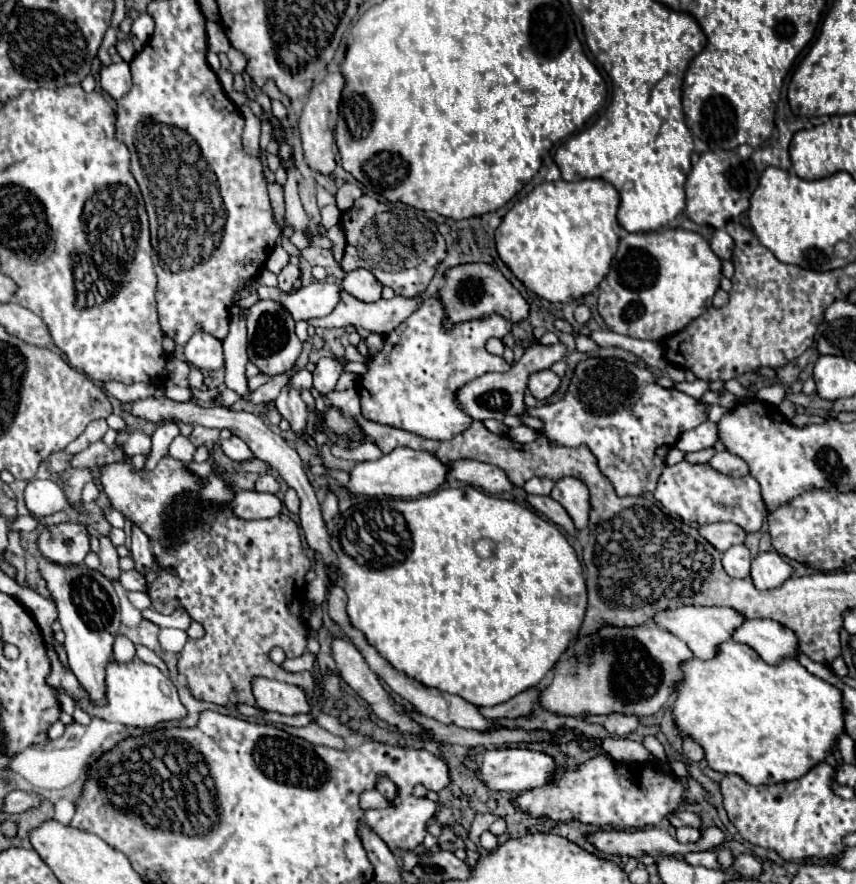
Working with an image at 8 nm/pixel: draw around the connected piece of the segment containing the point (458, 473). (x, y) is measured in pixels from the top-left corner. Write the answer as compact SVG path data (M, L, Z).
M449 462L447 464L447 482L467 482L475 488L481 488L489 494L511 490L513 484L503 470L483 462Z

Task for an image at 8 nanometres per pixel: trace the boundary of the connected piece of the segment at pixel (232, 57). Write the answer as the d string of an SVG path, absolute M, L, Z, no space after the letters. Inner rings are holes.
M229 48L227 56L229 56L229 62L231 62L231 72L233 72L233 74L245 70L245 66L247 66L247 58L245 58L243 52L239 52L239 50L235 50L235 48Z

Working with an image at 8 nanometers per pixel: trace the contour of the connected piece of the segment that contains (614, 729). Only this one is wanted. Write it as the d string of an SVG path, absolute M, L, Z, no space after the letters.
M609 714L609 716L589 716L585 718L587 722L595 722L595 724L603 724L607 728L609 734L613 736L627 736L631 732L637 730L639 720L633 716L621 716L621 714Z

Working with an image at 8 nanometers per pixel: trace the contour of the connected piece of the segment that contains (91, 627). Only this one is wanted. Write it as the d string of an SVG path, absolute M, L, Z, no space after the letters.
M43 560L39 574L45 580L45 588L57 608L57 620L65 632L65 652L67 664L81 682L81 686L91 694L97 704L105 704L105 666L111 662L115 632L119 630L119 598L113 582L105 578L99 570L91 570L85 564L79 566L59 566L55 562Z

